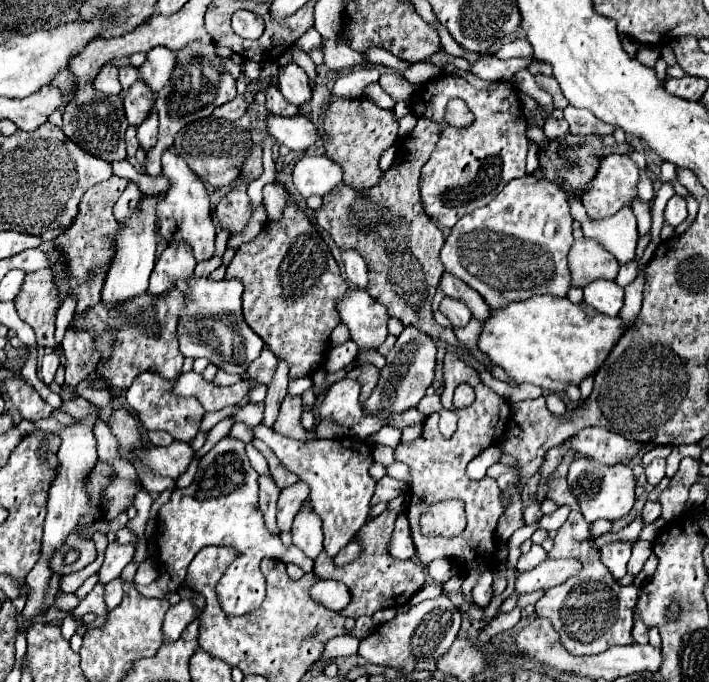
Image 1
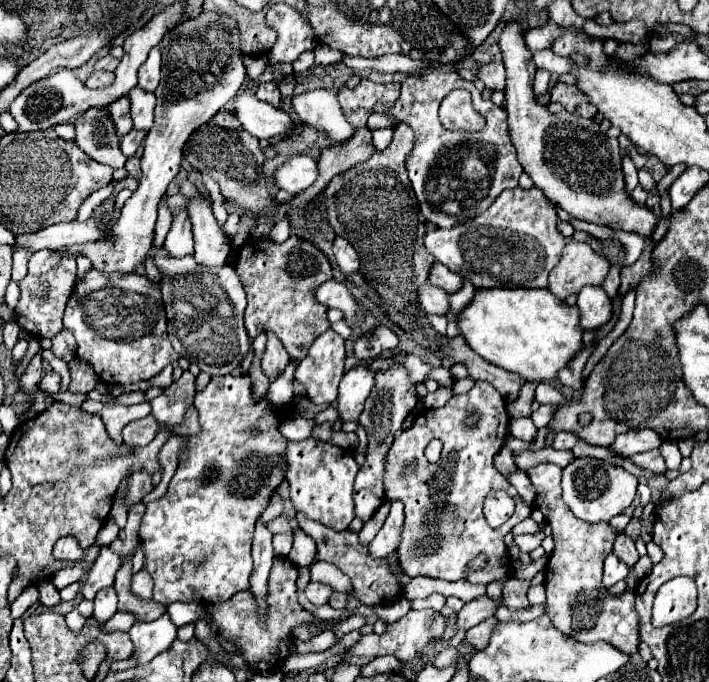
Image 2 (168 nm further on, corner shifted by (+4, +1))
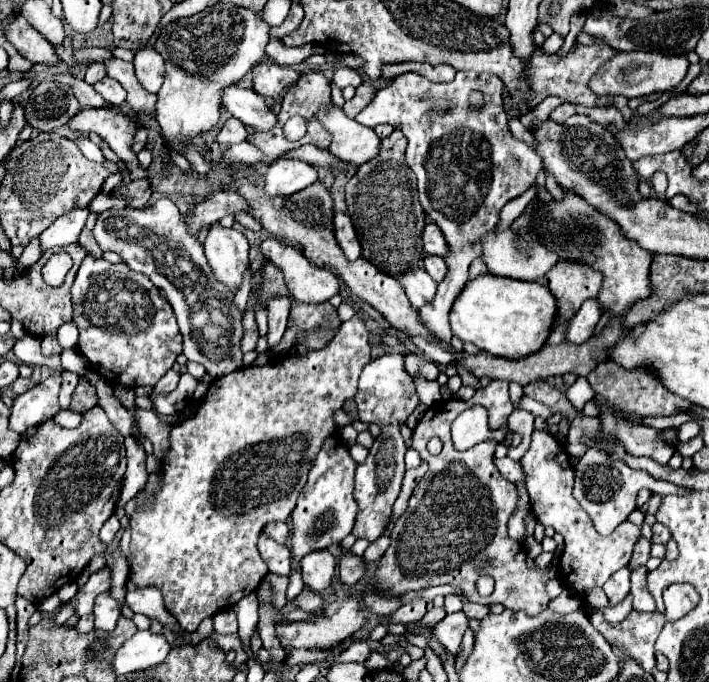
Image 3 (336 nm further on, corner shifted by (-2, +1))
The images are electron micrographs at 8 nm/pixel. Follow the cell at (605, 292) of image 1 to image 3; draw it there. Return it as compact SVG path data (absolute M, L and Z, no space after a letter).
M589 299L583 303L583 307L577 311L577 315L569 321L565 343L569 345L581 345L585 339L593 335L593 329L601 317L601 307L597 299Z

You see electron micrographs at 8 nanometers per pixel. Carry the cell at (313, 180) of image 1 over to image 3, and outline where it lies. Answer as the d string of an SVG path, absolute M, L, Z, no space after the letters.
M277 159L265 173L265 193L289 197L317 181L317 169L299 159Z

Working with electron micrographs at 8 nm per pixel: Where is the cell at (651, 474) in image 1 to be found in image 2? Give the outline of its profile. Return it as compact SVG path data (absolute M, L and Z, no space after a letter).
M653 449L653 451L645 451L645 453L637 453L631 457L631 461L639 467L639 469L645 469L645 471L651 471L655 475L661 475L667 471L665 467L665 461L659 453L659 449Z

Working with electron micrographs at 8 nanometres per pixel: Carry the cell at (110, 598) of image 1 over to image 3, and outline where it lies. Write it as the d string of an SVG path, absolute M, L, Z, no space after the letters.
M101 593L95 599L95 627L101 631L113 631L119 619L119 603L109 595L109 593Z

